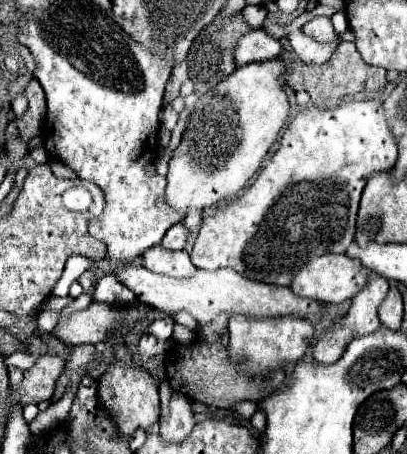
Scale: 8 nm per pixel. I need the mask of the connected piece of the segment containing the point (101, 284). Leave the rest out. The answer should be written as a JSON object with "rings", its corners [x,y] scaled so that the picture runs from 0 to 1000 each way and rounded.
{"rings":[[[256,606],[231,632],[231,663],[260,667],[270,676],[324,676],[334,654],[319,637],[310,637],[280,606]]]}

